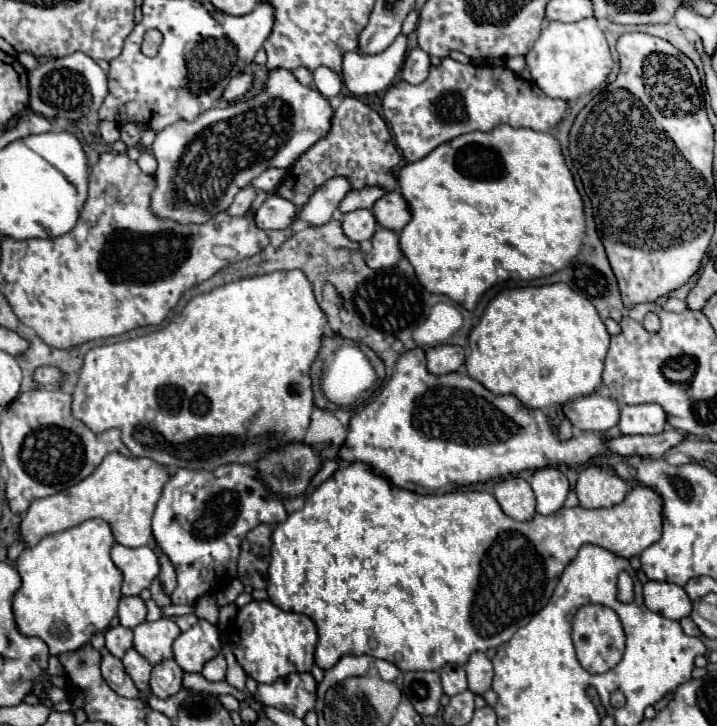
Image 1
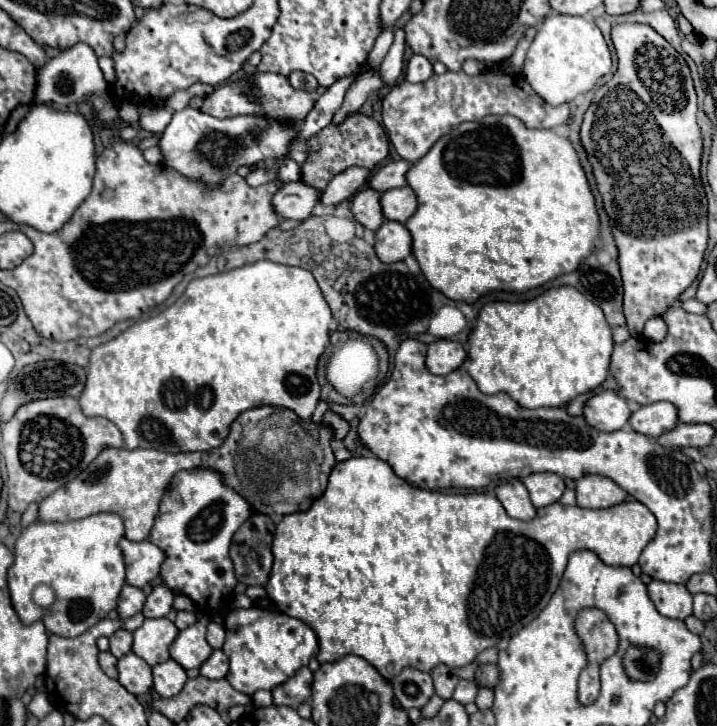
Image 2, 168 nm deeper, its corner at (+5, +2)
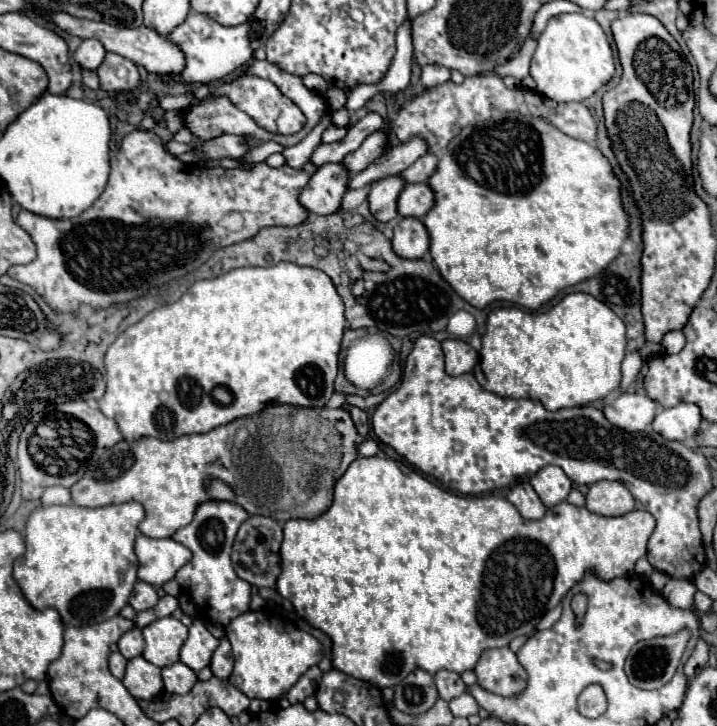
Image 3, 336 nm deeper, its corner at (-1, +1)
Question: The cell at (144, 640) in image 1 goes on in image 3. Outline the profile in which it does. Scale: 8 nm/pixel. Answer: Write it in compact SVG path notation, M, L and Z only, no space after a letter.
M162 617L142 629L146 647L142 657L158 667L168 667L180 659L180 647L188 637L188 627L176 617Z

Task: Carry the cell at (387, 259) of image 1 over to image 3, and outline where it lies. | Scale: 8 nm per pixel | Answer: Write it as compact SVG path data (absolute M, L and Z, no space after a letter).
M404 217L394 227L392 249L398 257L420 259L428 251L428 247L430 247L430 237L428 237L428 231L420 219Z

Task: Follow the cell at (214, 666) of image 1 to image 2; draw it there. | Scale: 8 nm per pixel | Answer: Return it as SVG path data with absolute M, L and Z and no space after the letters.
M232 608L224 616L224 628L224 652L214 650L210 658L200 666L200 674L210 680L218 680L228 674L226 680L232 684L232 688L248 696L252 696L256 690L274 690L292 678L302 666L308 666L308 660L318 654L318 638L314 630L302 620L280 612L262 608Z

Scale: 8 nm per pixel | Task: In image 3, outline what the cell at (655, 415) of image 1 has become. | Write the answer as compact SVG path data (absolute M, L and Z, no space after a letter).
M680 403L670 409L660 409L652 421L652 429L666 439L684 441L698 433L700 423L700 409L692 403Z

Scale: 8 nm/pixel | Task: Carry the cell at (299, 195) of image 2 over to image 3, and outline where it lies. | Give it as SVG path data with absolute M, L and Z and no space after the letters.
M340 163L322 165L302 189L300 205L316 215L330 215L340 209L340 199L348 185L348 173Z

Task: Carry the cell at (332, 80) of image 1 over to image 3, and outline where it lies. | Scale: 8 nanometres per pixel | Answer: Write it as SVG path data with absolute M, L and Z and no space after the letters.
M333 86L325 93L325 99L332 110L338 110L344 107L347 100L347 94L344 89Z

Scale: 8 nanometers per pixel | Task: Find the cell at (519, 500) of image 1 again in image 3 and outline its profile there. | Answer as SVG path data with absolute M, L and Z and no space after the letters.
M528 481L514 485L506 499L518 509L518 513L522 513L522 517L526 519L542 519L546 513L546 507L542 505L540 497L536 495L536 491L532 489L532 485Z

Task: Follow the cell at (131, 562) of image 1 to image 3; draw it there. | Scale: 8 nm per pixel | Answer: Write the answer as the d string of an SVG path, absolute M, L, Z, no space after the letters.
M142 533L136 537L134 551L140 561L138 579L154 587L174 579L176 571L192 557L190 549L176 543L174 539L150 539Z

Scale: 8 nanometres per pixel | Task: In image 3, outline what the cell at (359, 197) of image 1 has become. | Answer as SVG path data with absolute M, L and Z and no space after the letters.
M426 153L426 157L420 157L418 161L414 161L414 165L410 165L408 169L404 169L400 173L400 177L406 183L426 183L428 177L434 173L436 163L438 163L438 159L434 155Z

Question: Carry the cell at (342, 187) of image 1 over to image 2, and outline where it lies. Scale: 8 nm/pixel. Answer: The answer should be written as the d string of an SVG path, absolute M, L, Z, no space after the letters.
M352 166L340 174L336 174L328 188L322 192L322 204L340 204L348 198L352 198L360 188L366 186L368 178L372 176L372 170Z

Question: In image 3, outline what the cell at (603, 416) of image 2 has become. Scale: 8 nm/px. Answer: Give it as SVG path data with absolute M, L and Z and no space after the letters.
M622 393L612 405L606 405L604 417L626 431L644 431L654 415L658 405L648 399L644 393Z

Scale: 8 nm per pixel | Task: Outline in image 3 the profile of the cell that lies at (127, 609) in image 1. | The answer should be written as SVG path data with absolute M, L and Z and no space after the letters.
M138 581L134 585L134 593L132 593L128 603L134 607L136 613L140 613L140 611L152 609L158 603L158 593L156 593L156 589L152 585L148 585L144 581Z

